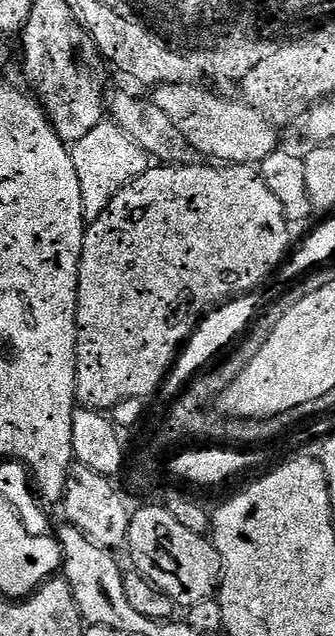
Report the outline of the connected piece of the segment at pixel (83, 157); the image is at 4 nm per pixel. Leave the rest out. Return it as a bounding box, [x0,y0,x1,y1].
[72,122,151,218]

